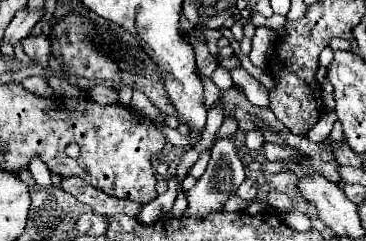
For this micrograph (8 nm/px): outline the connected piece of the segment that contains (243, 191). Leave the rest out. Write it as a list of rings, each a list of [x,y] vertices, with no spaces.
[[[246,179],[246,181],[238,187],[236,195],[238,195],[240,199],[244,199],[244,201],[252,201],[252,199],[256,197],[256,183],[250,181],[250,179]]]

